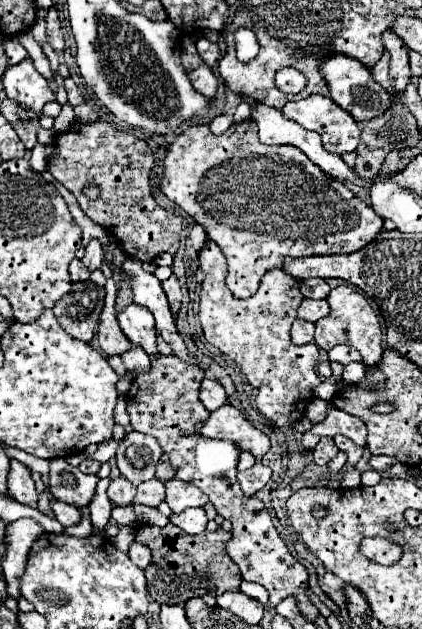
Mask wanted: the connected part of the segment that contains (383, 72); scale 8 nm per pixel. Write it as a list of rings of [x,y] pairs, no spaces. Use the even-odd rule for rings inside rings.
[[[383,52],[383,56],[379,58],[379,62],[371,68],[371,74],[373,74],[373,78],[375,78],[389,94],[393,94],[395,88],[393,88],[389,76],[387,76],[387,70],[389,70],[389,52]]]

